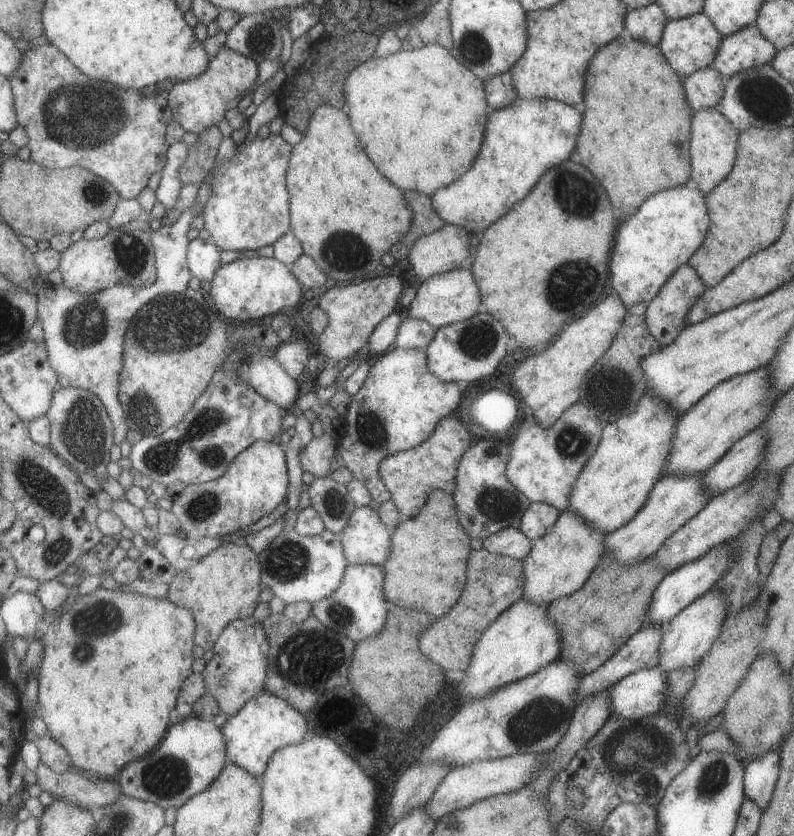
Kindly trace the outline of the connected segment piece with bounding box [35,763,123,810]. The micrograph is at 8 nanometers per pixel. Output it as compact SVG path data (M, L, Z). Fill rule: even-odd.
M43 763L36 768L35 779L42 791L50 792L55 798L66 799L80 808L89 810L92 807L98 810L107 806L123 794L116 778L90 778L71 769L57 774Z

